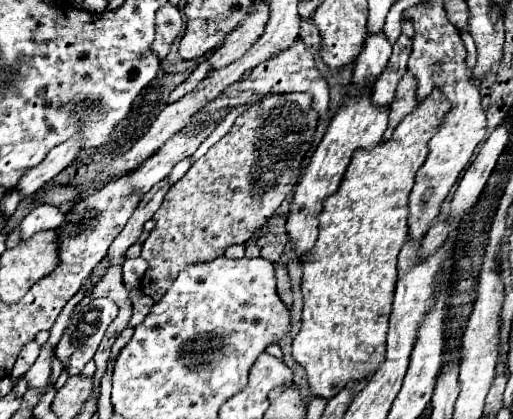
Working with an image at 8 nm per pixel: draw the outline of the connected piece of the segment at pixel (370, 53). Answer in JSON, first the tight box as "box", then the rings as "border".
{"box":[352,30,392,84],"border":[[[384,30],[380,32],[368,32],[366,40],[362,44],[362,52],[356,58],[354,64],[354,76],[352,82],[354,84],[372,84],[380,70],[384,68],[384,62],[388,62],[392,54],[392,44],[388,42]]]}

